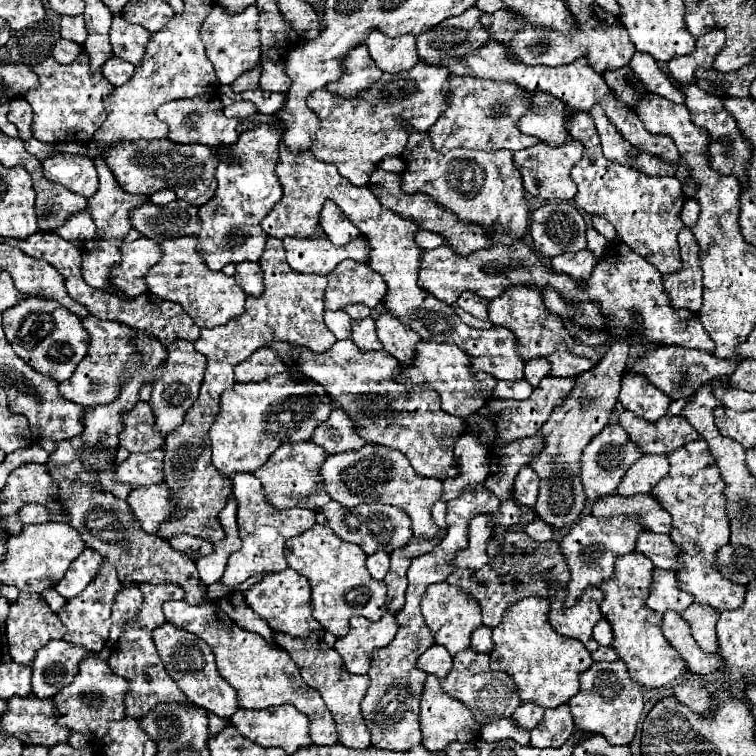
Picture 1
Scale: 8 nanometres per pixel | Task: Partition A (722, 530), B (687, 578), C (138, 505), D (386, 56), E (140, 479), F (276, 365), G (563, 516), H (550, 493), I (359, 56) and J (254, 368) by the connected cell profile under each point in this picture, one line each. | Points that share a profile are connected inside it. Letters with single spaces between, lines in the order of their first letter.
A B
C
D
E
F J
G H
I

